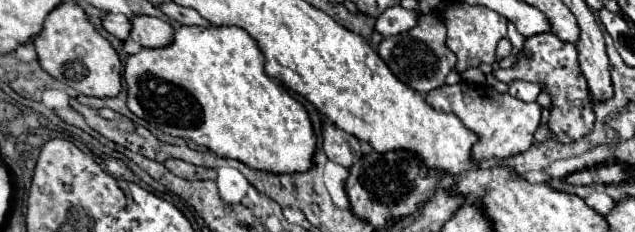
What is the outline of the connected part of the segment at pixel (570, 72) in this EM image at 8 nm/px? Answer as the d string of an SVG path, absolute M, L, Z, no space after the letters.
M555 33L531 35L525 39L523 51L517 53L517 63L509 69L499 69L495 73L495 77L505 83L521 79L521 81L539 83L543 87L543 91L551 97L547 127L559 143L571 143L571 141L577 141L577 139L585 137L587 133L591 133L595 113L593 113L593 105L589 101L589 87L579 69L577 49L573 43L561 41Z

